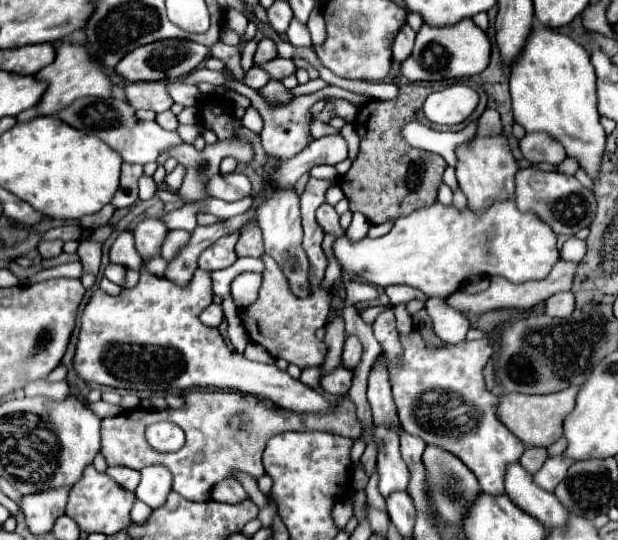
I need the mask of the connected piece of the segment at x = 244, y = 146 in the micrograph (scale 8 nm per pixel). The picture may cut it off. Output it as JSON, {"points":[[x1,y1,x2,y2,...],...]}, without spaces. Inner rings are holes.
{"points":[[233,136,231,140,217,140,215,144,207,144,203,150,197,150,193,148,191,144,183,144,183,146,177,146,177,148,171,148,167,154,161,154,159,158,159,164,163,164,169,156,175,156,179,160,181,166,185,166,185,178,183,178,183,184,181,188,177,190,177,194,185,200,185,202,203,202,203,200,209,200,211,196,207,194,207,182,219,174,219,162,225,158,225,156,233,156,235,160,241,160,241,162,251,162,255,152,253,152,253,144,249,140,243,140,239,136]]}

